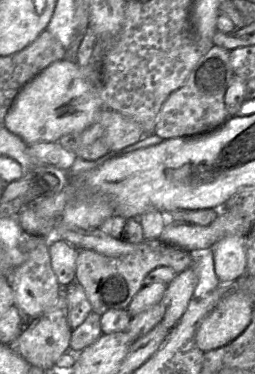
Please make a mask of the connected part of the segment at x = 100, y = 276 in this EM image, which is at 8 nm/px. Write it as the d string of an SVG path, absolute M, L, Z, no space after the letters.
M156 240L143 241L131 253L124 256L107 256L94 250L79 249L75 280L83 287L92 310L102 315L113 309L127 309L134 296L144 287L146 275L157 267L171 267L176 273L180 273L191 265L198 278L193 298L204 297L220 283L214 270L213 247L190 252Z

